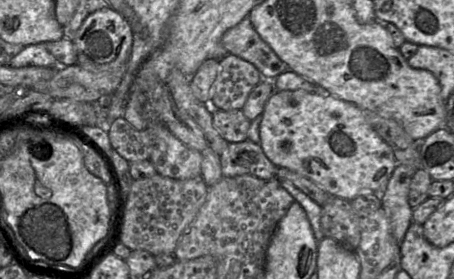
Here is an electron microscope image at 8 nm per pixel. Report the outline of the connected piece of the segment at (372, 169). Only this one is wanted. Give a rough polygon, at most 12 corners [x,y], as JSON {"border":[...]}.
{"border":[[274,91],[259,145],[347,201],[397,161],[356,105]]}

